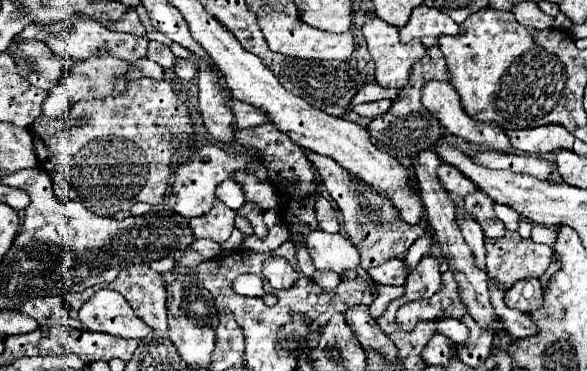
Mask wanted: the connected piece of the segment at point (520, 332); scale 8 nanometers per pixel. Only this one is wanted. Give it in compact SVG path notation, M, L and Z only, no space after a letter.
M491 277L487 279L489 283L489 295L491 295L491 307L495 311L495 315L499 317L499 321L503 323L503 327L515 335L515 337L529 337L533 335L537 329L535 325L529 321L527 315L523 315L521 311L509 309L503 301L503 289L499 289L499 285L495 285L495 281L491 281Z

